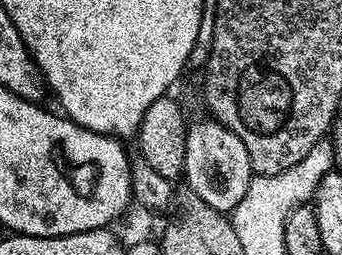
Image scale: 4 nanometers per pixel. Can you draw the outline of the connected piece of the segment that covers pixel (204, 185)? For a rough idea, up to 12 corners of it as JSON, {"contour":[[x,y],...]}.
{"contour":[[189,122],[182,179],[231,213],[254,177],[241,136]]}

